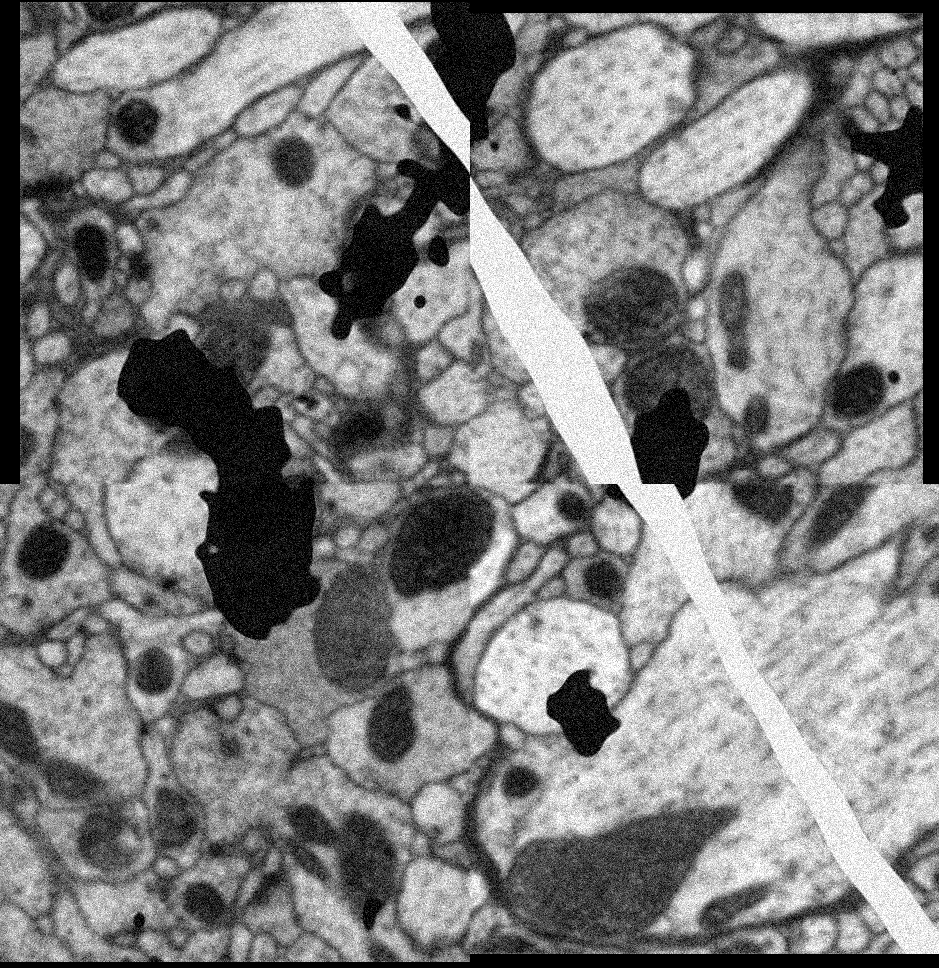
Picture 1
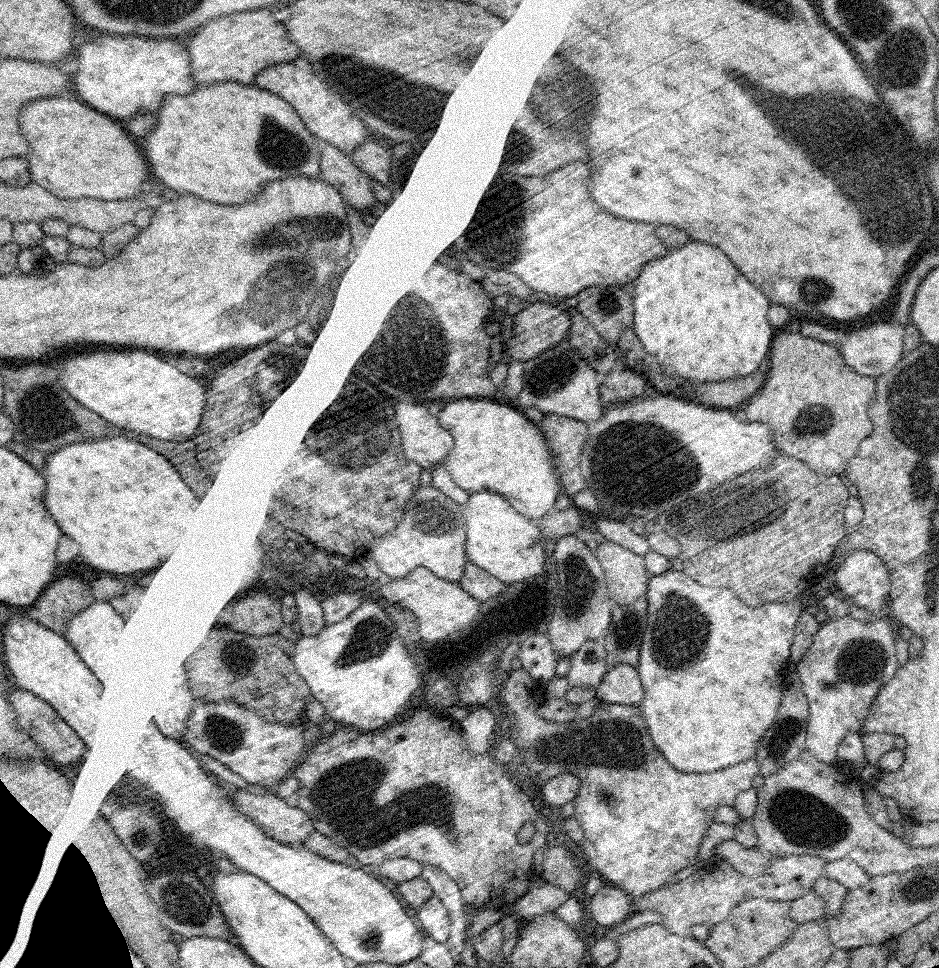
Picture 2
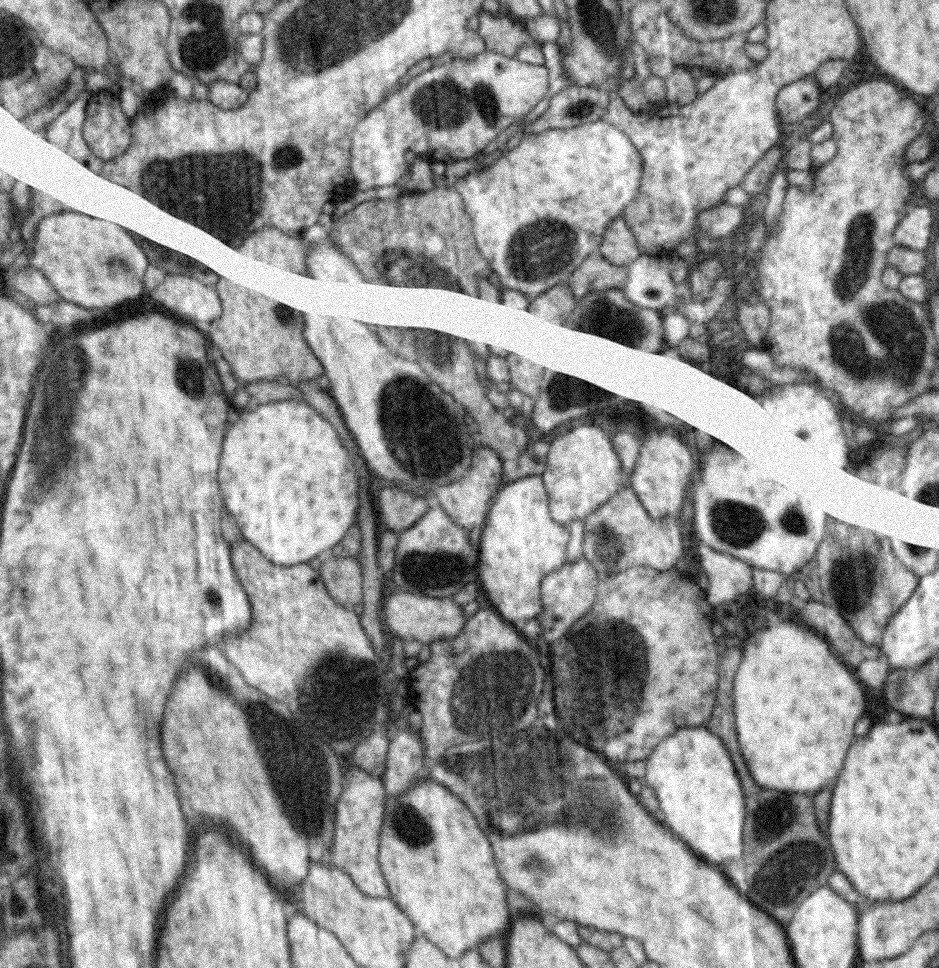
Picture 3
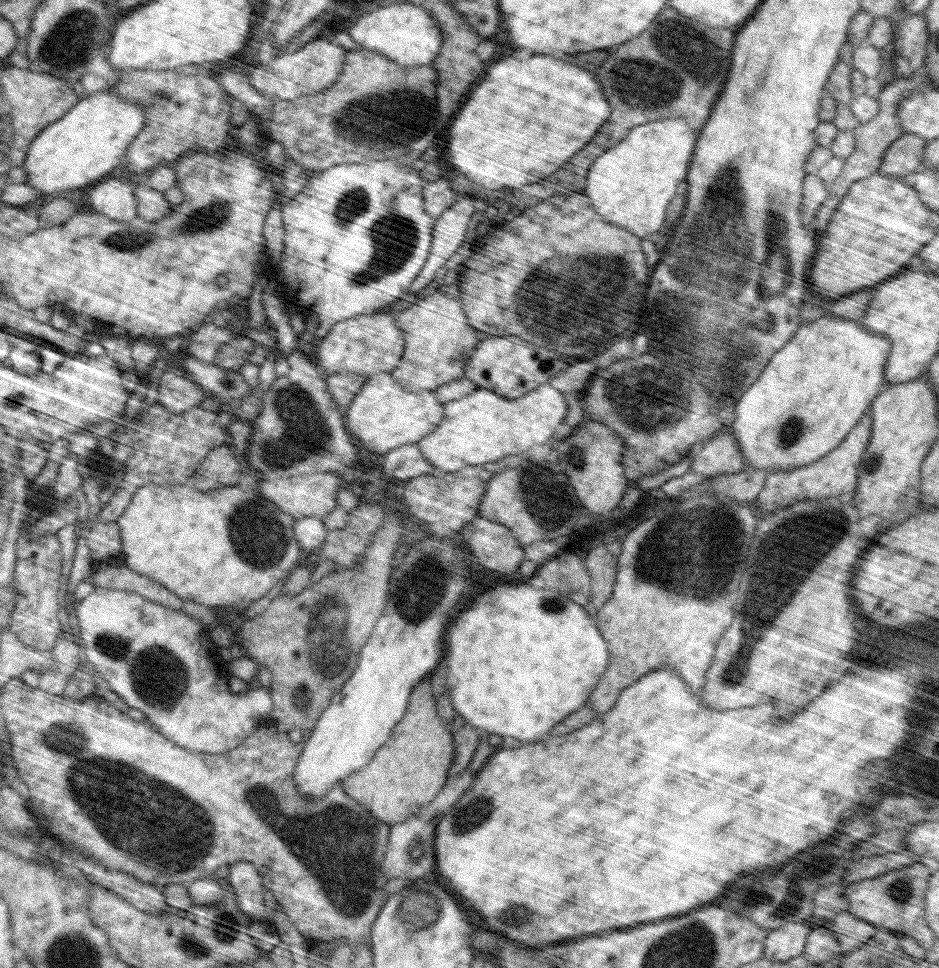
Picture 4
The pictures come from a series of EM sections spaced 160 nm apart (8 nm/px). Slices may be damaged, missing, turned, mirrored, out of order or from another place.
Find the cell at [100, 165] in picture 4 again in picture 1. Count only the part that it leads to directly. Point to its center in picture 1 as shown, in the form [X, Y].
[291, 36]

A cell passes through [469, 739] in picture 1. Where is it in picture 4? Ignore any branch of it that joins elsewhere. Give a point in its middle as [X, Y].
[412, 770]

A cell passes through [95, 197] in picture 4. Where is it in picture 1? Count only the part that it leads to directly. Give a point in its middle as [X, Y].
[115, 187]

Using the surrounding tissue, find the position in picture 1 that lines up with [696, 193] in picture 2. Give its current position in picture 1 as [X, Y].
[653, 718]

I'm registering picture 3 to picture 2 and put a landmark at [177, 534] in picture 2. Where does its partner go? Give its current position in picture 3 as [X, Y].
[783, 670]

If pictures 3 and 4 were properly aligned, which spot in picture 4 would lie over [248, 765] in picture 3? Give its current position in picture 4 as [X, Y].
[812, 587]

